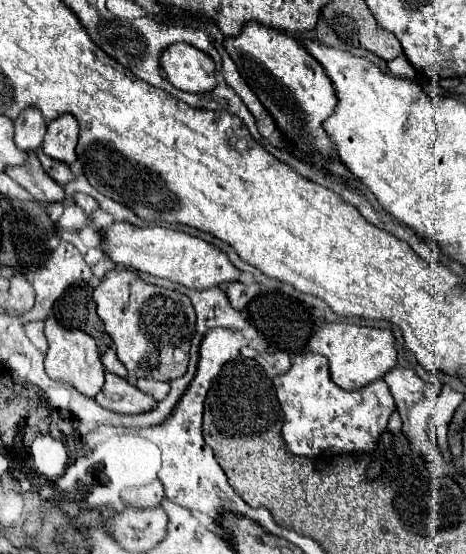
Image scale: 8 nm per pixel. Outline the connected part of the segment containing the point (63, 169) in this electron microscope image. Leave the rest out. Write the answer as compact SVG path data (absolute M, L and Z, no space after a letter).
M40 148L36 154L38 154L38 158L40 158L44 170L46 170L46 172L48 172L60 186L66 186L70 180L74 180L74 174L72 174L72 170L70 170L68 164L58 162L58 160L50 158L48 154L42 154L42 148Z

